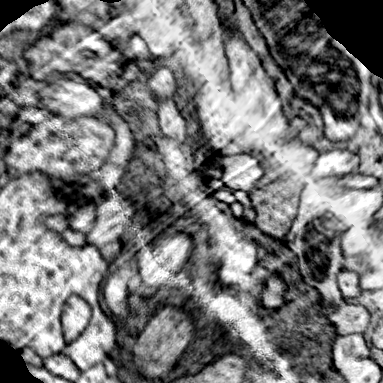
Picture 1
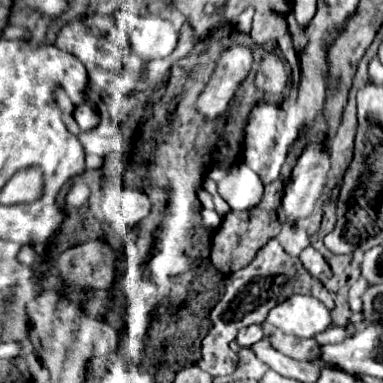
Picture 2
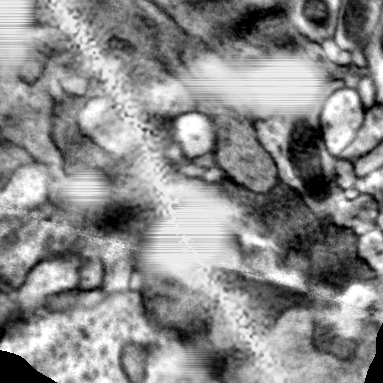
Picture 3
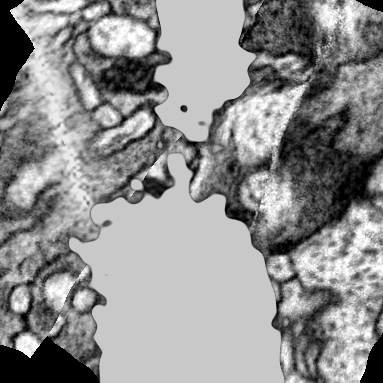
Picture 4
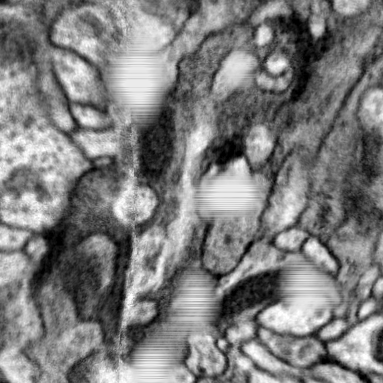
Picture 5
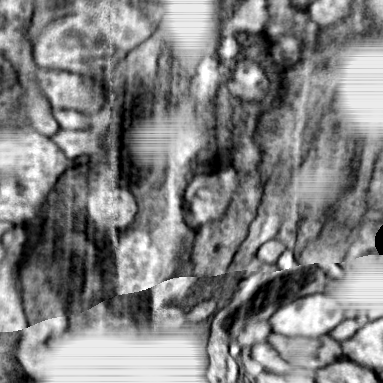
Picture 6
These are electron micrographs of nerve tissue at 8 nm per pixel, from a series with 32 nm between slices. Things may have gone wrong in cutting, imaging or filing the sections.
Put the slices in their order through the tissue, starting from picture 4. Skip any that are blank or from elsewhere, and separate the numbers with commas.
4, 6, 5, 3, 2, 1

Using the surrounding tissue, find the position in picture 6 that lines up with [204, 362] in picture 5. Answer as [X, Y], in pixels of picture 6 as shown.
[220, 372]

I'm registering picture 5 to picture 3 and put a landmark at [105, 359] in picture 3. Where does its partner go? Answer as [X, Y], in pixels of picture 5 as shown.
[11, 153]

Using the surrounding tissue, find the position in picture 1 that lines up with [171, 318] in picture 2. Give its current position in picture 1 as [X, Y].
[276, 305]

